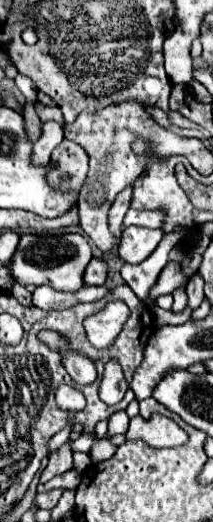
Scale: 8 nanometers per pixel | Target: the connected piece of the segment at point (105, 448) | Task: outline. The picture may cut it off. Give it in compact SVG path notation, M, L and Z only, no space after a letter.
M107 438L97 440L97 442L93 444L91 452L89 452L89 456L91 456L91 460L93 460L93 462L107 460L107 458L109 458L109 456L113 456L113 454L115 454L115 446L113 446L113 444L109 444L109 442L107 442Z

